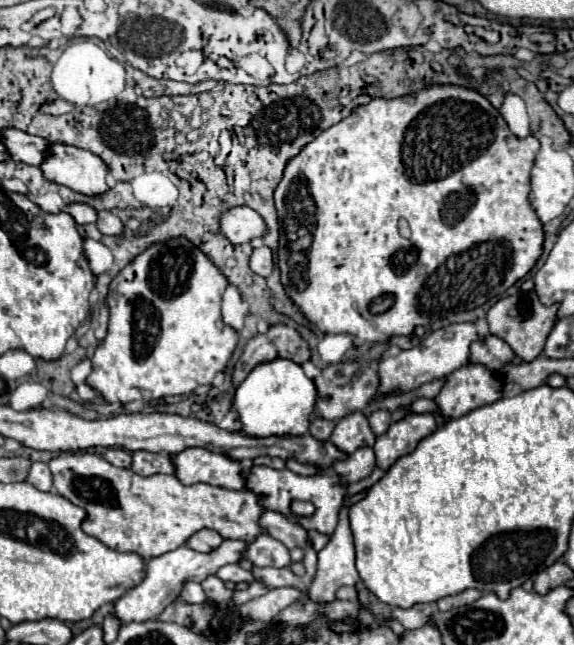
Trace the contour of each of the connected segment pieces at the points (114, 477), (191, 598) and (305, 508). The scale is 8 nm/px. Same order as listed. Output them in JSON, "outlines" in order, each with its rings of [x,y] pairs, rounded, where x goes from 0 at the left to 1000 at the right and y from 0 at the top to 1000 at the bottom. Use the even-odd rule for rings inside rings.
{"outlines":[[[[155,701],[106,704],[103,710],[92,710],[85,716],[85,726],[92,732],[92,757],[120,778],[152,791],[152,809],[145,809],[145,825],[176,837],[179,843],[186,843],[204,856],[235,856],[253,868],[260,868],[319,847],[340,825],[354,819],[378,822],[389,834],[423,837],[430,843],[437,843],[451,828],[465,828],[465,822],[451,809],[462,788],[451,781],[451,769],[437,769],[437,763],[423,763],[423,760],[409,763],[368,750],[322,753],[308,744],[308,738],[298,735],[267,735],[249,741],[228,729],[200,726],[183,710]]],[[[326,902],[326,905],[319,909],[312,927],[315,927],[315,930],[326,930],[326,936],[354,936],[354,933],[361,933],[354,912],[350,912],[347,905],[340,905],[340,902]]],[[[510,775],[507,778],[507,794],[514,800],[542,800],[542,794],[549,794],[549,784],[535,781],[535,778],[524,778],[524,775]]]]}

